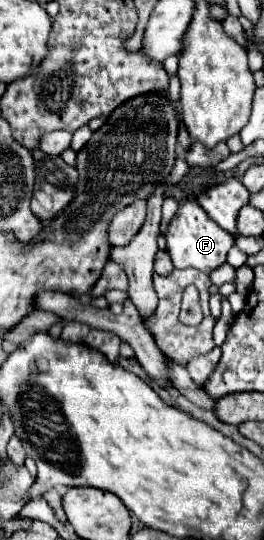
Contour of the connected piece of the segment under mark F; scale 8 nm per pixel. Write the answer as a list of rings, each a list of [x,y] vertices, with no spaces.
[[[185,200],[179,206],[175,218],[169,224],[165,240],[167,252],[175,268],[197,268],[205,274],[211,274],[215,268],[225,264],[227,252],[235,244],[235,238],[231,238],[231,234],[227,234],[219,224],[215,224],[195,200]]]

